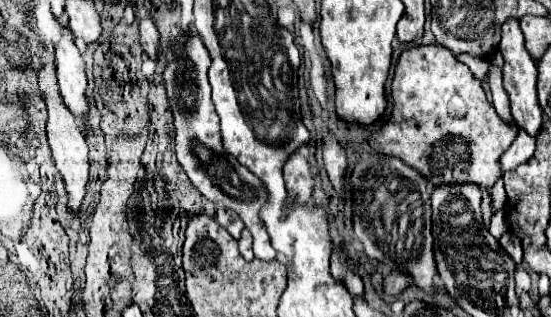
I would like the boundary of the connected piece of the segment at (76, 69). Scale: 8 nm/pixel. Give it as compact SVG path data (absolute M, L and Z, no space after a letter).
M62 26L62 36L54 46L54 50L56 50L60 94L64 98L64 104L78 118L80 130L84 130L84 116L88 112L86 74L84 74L84 60L74 44L74 34L70 32L70 28Z

